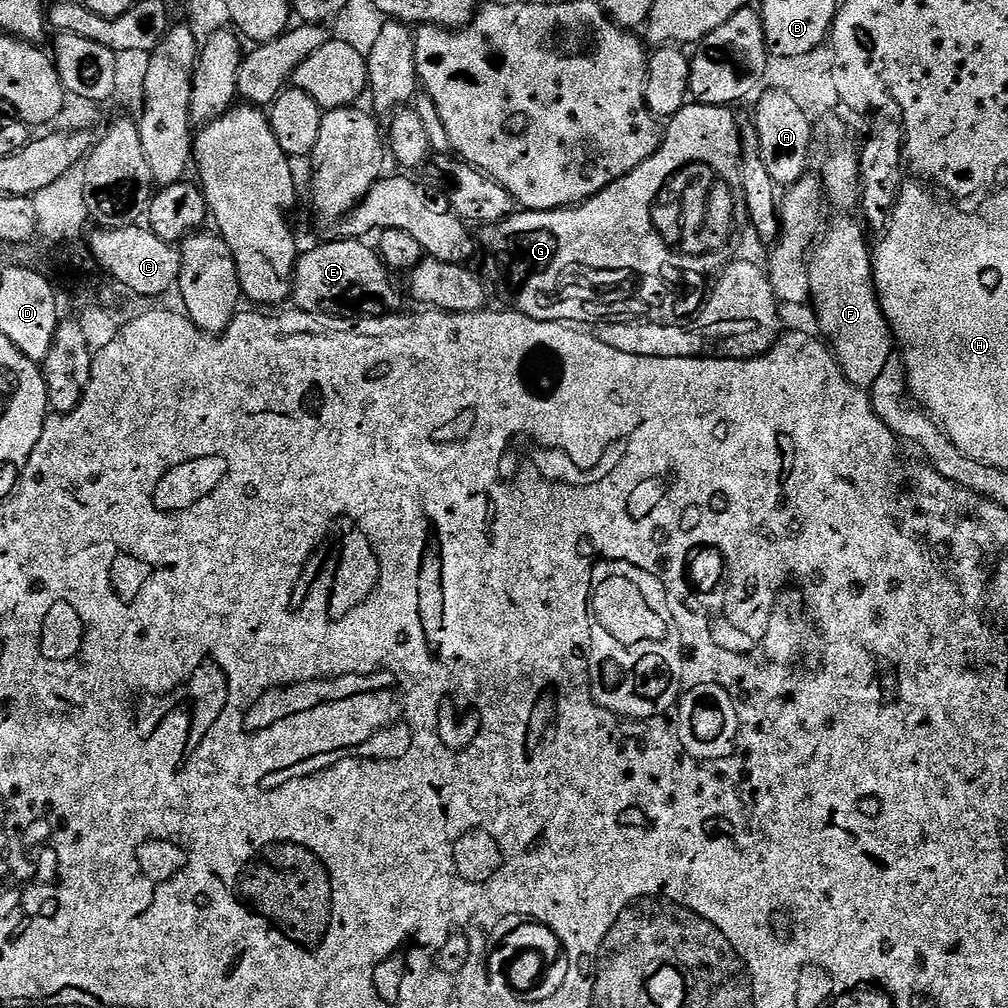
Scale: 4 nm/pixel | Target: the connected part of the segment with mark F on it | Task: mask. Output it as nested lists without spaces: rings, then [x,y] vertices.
[[[840,216],[825,227],[808,262],[810,300],[821,335],[827,340],[844,377],[865,390],[871,389],[894,352],[892,331],[876,295],[871,255],[861,226],[848,216]]]

